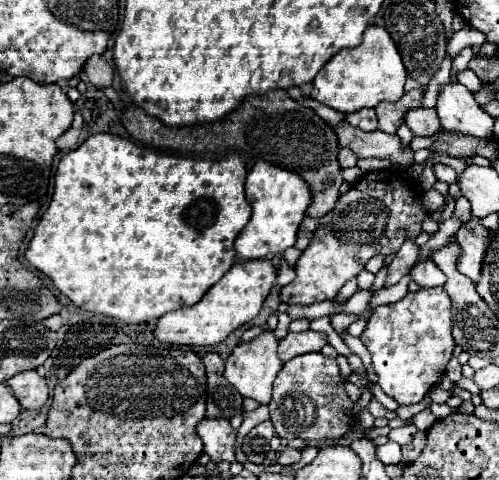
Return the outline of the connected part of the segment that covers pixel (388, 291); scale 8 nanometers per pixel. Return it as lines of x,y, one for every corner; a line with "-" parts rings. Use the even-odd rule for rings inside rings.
406,275
406,277
404,277
402,281
398,281
396,285
380,289
380,291
372,297
370,307
376,307
376,305
388,305
388,303
396,303
396,301
400,301
400,299
408,293
408,283
410,283
410,281
412,281
412,279

